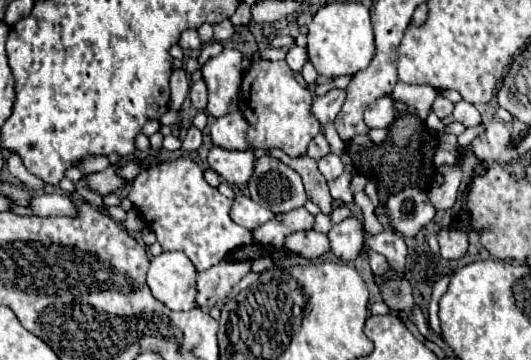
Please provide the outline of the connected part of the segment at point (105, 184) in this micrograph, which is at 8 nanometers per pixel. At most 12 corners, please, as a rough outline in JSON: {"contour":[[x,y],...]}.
{"contour":[[119,167],[89,173],[83,181],[99,195],[115,193],[127,181],[119,177]]}

